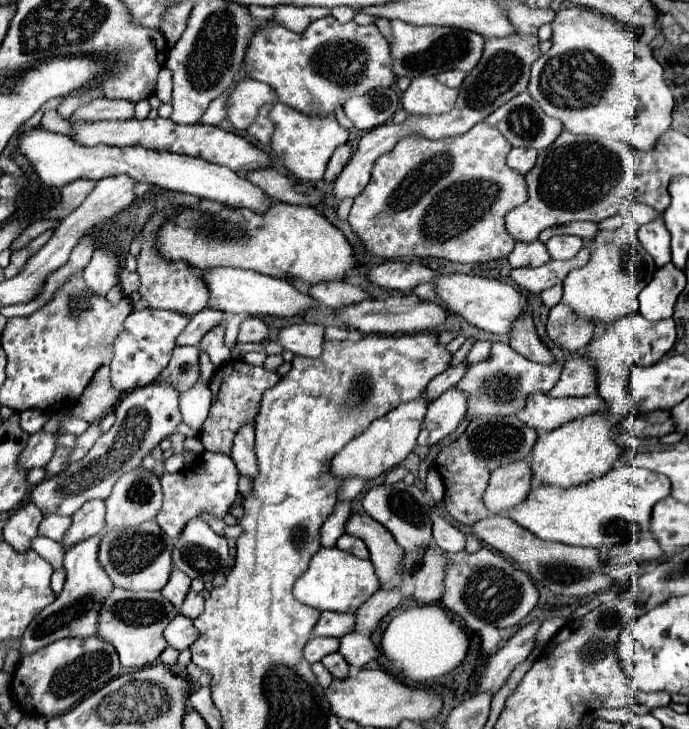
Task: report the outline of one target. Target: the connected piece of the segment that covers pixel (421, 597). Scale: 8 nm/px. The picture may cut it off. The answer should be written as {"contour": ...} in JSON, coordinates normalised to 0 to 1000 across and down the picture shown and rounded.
{"contour":[[[626,746],[614,763],[611,776],[597,790],[602,798],[599,820],[605,829],[634,829],[643,818],[643,796],[652,774],[652,760]]]}

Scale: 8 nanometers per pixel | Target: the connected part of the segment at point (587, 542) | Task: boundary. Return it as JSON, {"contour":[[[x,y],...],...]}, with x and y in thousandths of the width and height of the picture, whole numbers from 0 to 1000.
{"contour":[[[896,639],[866,658],[829,669],[782,664],[771,669],[759,691],[739,697],[733,705],[753,722],[776,730],[776,735],[800,743],[858,752],[910,746],[942,733],[945,697],[971,680],[971,669],[974,664],[962,650],[925,639]]]}

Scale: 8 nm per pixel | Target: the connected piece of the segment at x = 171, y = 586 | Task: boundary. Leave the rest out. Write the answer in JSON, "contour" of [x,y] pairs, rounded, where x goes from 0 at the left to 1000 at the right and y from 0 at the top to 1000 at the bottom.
{"contour":[[[251,782],[239,809],[234,809],[234,815],[254,831],[260,834],[271,818],[271,812],[277,809],[277,793],[274,790],[266,790],[266,785],[260,782]]]}

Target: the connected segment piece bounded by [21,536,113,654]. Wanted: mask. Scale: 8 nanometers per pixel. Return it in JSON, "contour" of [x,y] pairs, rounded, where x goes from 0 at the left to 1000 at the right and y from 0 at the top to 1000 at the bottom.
{"contour":[[[135,735],[129,741],[109,746],[100,757],[94,757],[94,771],[91,771],[91,779],[97,785],[94,804],[91,804],[89,815],[80,820],[80,826],[71,829],[68,834],[62,834],[62,840],[57,840],[51,845],[51,850],[39,859],[39,864],[33,870],[30,897],[51,894],[89,875],[100,875],[100,872],[126,875],[126,872],[141,870],[144,834],[147,834],[149,823],[161,815],[161,807],[164,807],[161,793],[155,790],[155,785],[149,785],[149,776],[144,774],[144,760],[141,760],[144,741],[147,741],[144,735]]]}

